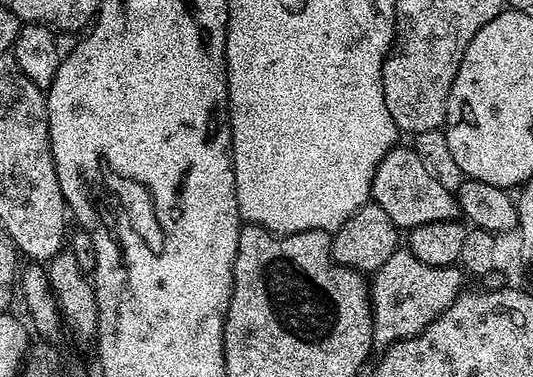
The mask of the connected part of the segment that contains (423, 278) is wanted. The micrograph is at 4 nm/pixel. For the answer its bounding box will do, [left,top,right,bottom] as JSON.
[370,247,465,347]

